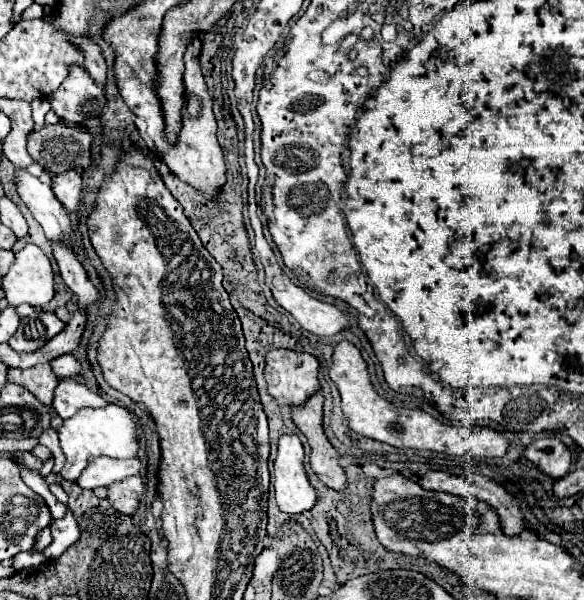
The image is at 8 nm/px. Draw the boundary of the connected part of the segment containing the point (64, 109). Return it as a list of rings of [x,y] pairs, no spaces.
[[[75,66],[67,74],[67,80],[47,96],[51,110],[69,122],[81,124],[87,118],[97,118],[105,106],[105,94],[103,88],[91,80],[91,76]]]

